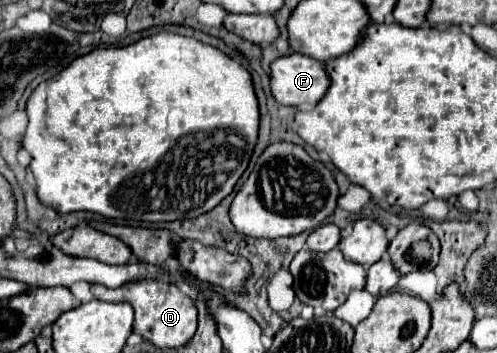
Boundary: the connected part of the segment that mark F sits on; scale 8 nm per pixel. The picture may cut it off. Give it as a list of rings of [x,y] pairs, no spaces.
[[[292,52],[270,64],[270,92],[280,106],[316,106],[326,90],[324,64],[310,56]]]

